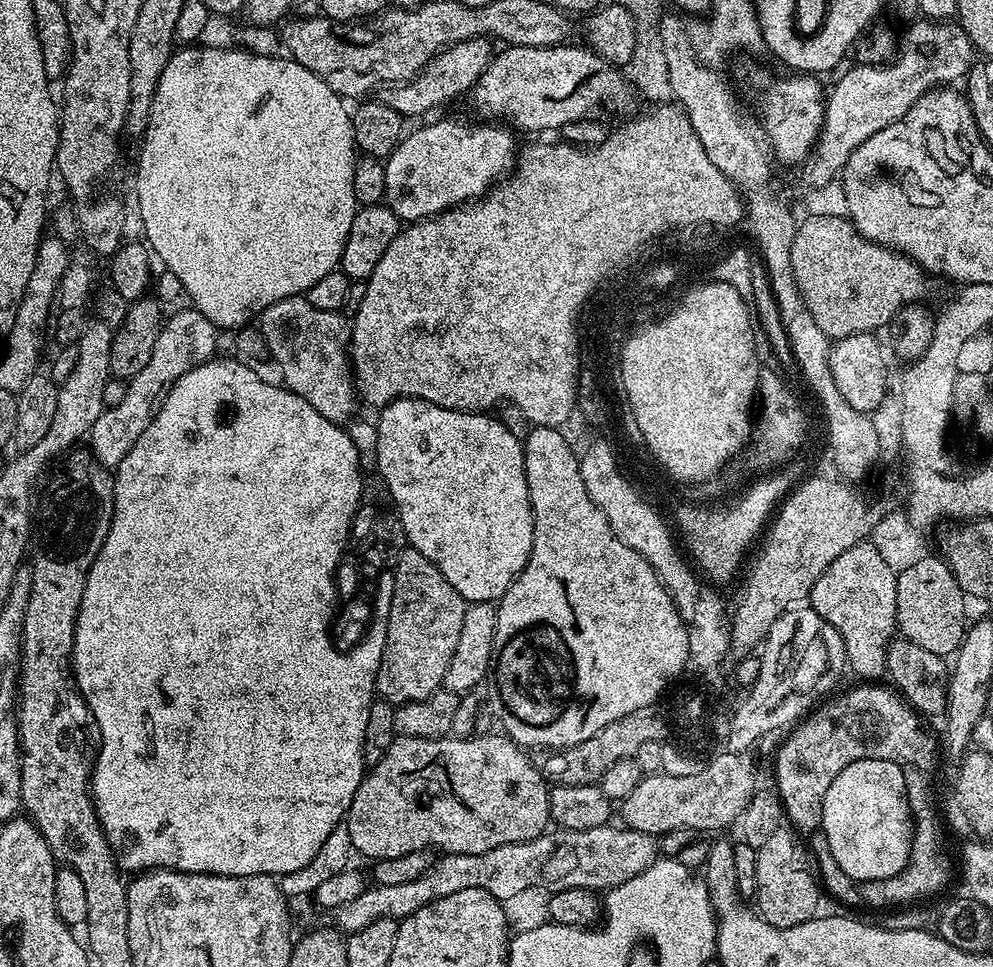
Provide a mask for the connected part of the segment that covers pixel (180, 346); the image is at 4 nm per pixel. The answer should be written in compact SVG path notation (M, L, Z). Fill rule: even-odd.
M189 306L171 313L161 325L153 353L143 369L127 381L121 402L109 405L99 416L88 435L89 449L96 460L107 468L115 468L129 453L134 444L147 433L149 422L155 419L155 411L161 405L168 388L182 374L211 361L216 350L218 329L200 311Z

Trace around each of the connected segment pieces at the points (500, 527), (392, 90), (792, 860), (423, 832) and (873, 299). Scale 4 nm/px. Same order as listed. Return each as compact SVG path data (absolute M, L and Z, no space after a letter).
M396 399L390 401L379 409L380 420L375 421L377 430L377 466L378 473L384 485L390 490L392 502L396 505L396 512L400 515L400 521L404 527L407 543L416 548L462 594L465 602L496 602L501 596L505 596L508 588L519 576L520 571L526 566L532 549L532 503L528 497L528 483L526 482L526 466L524 465L524 445L499 419L492 414L478 412L456 412L454 409L446 409L434 405L430 401L421 399Z
M481 38L478 40L463 40L443 48L414 79L405 80L398 84L385 84L379 89L379 103L390 106L395 112L399 112L405 118L420 116L455 96L471 93L476 86L476 80L488 65L490 51L489 41Z
M781 826L774 834L770 834L770 838L766 838L762 847L756 849L757 874L754 900L757 905L755 904L755 907L759 915L764 917L764 921L775 928L798 926L813 919L818 912L816 907L820 904L820 892L822 896L822 888L810 867L809 857L806 852L804 857L804 852L796 839L798 836L795 831Z
M506 734L500 736L473 735L471 738L441 738L431 740L430 738L418 738L417 736L397 735L392 741L390 750L382 754L377 764L371 765L364 773L364 781L358 786L354 798L348 807L346 827L349 830L350 842L357 853L369 856L369 861L389 860L390 858L402 858L402 854L411 852L422 852L431 849L431 844L444 854L457 856L458 854L482 854L486 850L494 850L494 846L506 846L507 844L521 844L527 840L533 840L544 835L550 824L548 811L550 802L548 793L550 791L549 781L543 771L536 768L528 761L529 753L514 743Z
M843 215L840 216L810 217L808 224L801 223L797 227L796 233L794 234L794 242L790 246L790 266L794 270L794 282L798 282L798 290L806 302L806 310L810 310L810 314L814 316L814 322L818 322L818 327L822 330L822 334L826 334L829 341L841 340L850 334L862 334L863 332L875 333L877 331L876 328L884 328L888 323L891 325L896 319L896 313L904 305L923 301L925 299L923 296L928 292L929 277L919 264L915 264L908 256L904 256L900 252L895 252L893 248L887 248L881 244L874 243L873 240L868 240L852 225L851 220L845 218Z

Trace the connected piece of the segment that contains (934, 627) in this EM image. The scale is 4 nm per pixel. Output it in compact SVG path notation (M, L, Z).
M927 554L896 577L896 622L899 635L922 646L922 650L930 650L930 654L951 657L964 640L964 602L966 595L945 561L939 555Z

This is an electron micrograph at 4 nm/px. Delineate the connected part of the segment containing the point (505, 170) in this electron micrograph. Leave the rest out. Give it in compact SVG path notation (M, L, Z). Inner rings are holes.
M436 120L417 132L409 131L388 155L384 200L401 222L427 220L461 202L479 198L511 173L518 159L513 133L507 127L499 128L496 122L480 123L484 124Z

